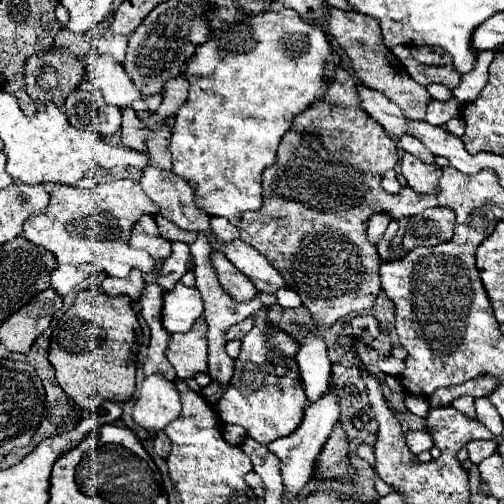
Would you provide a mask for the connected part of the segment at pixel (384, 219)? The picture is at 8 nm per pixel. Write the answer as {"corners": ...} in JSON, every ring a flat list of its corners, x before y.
{"corners":[[375,213,375,215,371,215,371,219,369,219,369,227,367,227,367,235,369,241,373,245,377,245,381,239,383,239,383,235,385,235,385,231,387,231,387,225,389,225,389,215,387,213]]}

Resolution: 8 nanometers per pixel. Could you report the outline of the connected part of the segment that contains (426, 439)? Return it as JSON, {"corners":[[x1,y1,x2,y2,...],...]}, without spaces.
{"corners":[[409,431,405,433,405,439,411,453,415,455,419,455,421,451,429,451,433,447,433,437,427,431]]}

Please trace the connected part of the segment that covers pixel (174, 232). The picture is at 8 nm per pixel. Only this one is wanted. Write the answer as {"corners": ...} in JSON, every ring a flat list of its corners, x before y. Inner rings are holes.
{"corners":[[159,213,155,215,155,221,159,225,159,231,161,231,161,237,165,237,167,241,183,241,187,245,191,245,195,239,197,239,197,233,193,231,185,231,177,225,173,225,171,221,165,221,165,217,161,217]]}

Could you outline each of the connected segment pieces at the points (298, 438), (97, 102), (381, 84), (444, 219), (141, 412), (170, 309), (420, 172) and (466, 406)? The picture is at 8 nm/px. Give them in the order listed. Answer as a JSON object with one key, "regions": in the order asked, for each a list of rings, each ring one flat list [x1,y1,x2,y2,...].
{"regions":[[[331,381,331,387,329,387,329,393,325,393,325,397,321,397,321,401,317,401,317,405,309,405,305,409,305,417,303,417,303,425,299,425,297,433,285,437,285,439,277,439,269,445,269,449,281,459,281,473,283,473,283,479,285,479,285,489,287,489,287,495,289,499,293,501,297,497,297,493,301,491,301,487,309,481,309,477,313,475,313,465,315,465,315,459,317,455,321,453,325,441,329,439,333,427,335,427,335,421,339,417,339,397,335,393,335,385]],[[73,91,65,101,65,115,75,129,93,129,103,135,113,135,121,127,121,109,117,109,115,105,107,105,99,91]],[[333,7,329,11,327,23,329,23,329,33,339,41,339,45,349,55,351,65,353,65,353,77,357,81,361,81,369,89,383,93,387,99,391,99,395,105,399,105,407,119,411,119,411,121,425,119,425,111,427,111,427,103,431,101,431,95,423,85,419,85,417,81,413,81,409,77,409,73,401,65,401,61,397,61,397,57,391,53,391,49,385,47,383,37,381,37,381,25,375,17,369,17,369,15,363,15,357,11,341,11,341,9]],[[449,207,425,209,419,215,409,217,409,225,403,237,403,249,411,251,423,245,439,245,453,237,455,213]],[[153,373,145,377,141,395,133,409,133,419,149,433,165,429,181,413,181,399,175,381,167,379,163,373]],[[180,281,163,297,163,325,171,333,187,333,203,312,200,292]],[[403,153,401,173,417,193,437,193,441,167,437,167,435,163,427,165,423,161,417,161,417,157,413,157,411,153]],[[459,397,459,399,455,399,451,405,455,407,455,409,459,409,465,417,469,417,469,419,475,419,477,415,475,415,475,405,473,405,473,397]]]}

